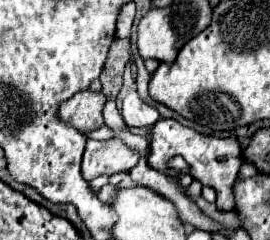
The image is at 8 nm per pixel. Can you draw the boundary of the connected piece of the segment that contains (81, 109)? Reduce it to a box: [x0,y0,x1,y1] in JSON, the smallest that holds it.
[59,90,105,134]

